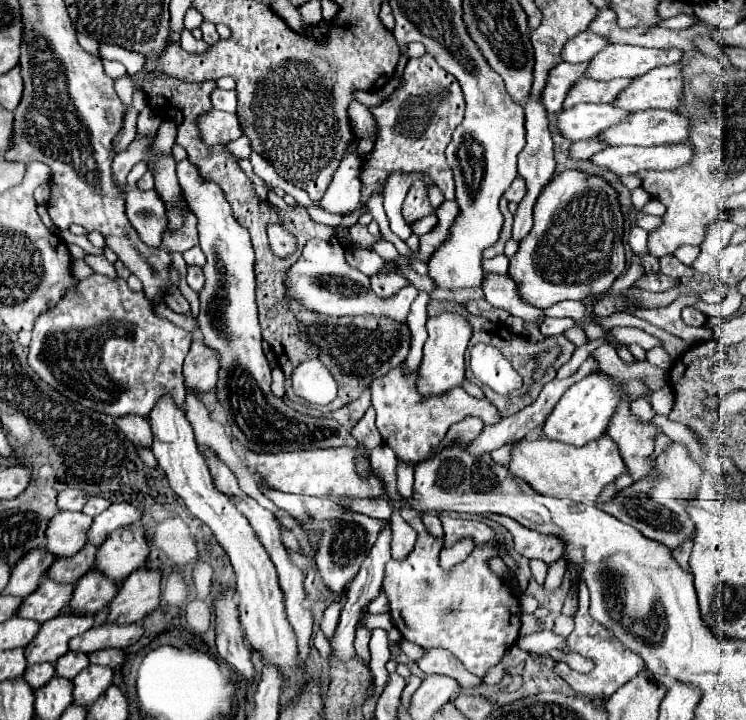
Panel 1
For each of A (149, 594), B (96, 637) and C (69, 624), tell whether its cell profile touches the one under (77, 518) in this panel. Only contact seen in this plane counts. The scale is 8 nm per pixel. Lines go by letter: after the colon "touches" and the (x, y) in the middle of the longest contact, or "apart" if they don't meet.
A: apart
B: apart
C: apart

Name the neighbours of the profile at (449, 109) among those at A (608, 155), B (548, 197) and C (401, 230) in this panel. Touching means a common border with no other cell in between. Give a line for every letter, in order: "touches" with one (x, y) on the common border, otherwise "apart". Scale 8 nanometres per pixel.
A: apart
B: apart
C: touches (399, 173)

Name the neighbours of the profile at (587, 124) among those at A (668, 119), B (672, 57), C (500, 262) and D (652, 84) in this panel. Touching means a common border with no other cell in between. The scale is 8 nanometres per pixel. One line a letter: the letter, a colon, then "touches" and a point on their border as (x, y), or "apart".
A: touches (610, 125)
B: apart
C: apart
D: touches (619, 108)

